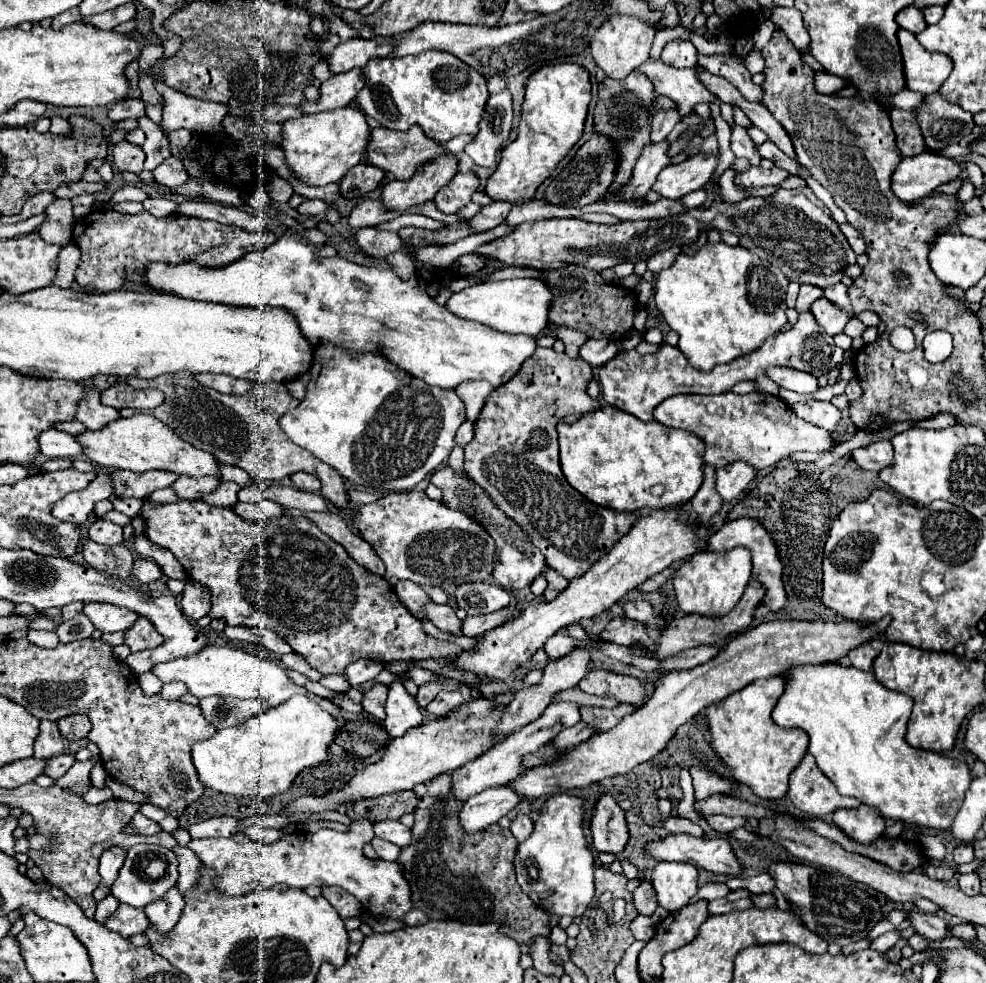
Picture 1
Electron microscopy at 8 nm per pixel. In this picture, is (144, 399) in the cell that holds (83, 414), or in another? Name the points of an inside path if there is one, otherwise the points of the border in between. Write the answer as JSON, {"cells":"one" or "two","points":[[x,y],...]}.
{"cells":"two","points":[[101,392],[101,402],[103,404],[106,404],[107,406],[112,406],[113,408],[116,408],[119,411]]}

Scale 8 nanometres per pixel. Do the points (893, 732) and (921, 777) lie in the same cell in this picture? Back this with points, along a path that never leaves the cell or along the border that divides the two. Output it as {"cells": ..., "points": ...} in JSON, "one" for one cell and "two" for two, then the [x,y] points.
{"cells":"one","points":[[888,750],[914,764]]}

